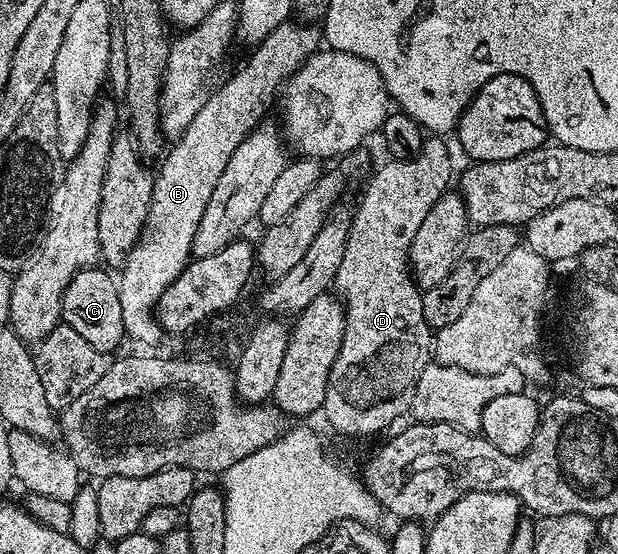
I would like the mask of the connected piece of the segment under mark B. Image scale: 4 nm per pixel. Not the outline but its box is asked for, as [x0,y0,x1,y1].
[118,21,322,343]

